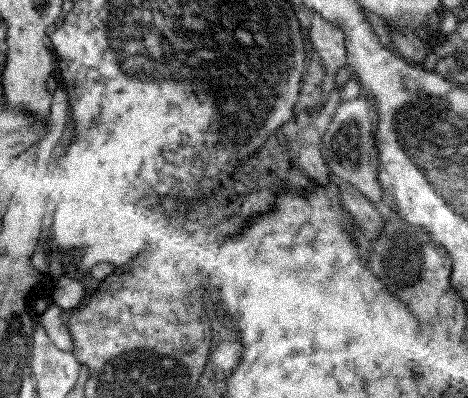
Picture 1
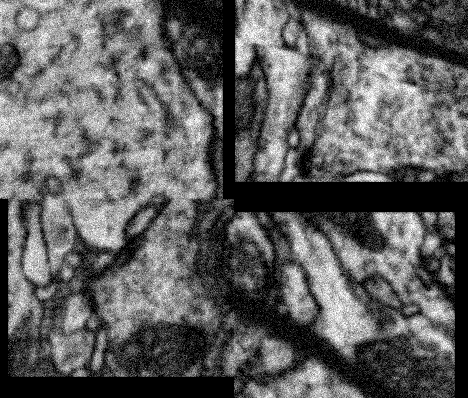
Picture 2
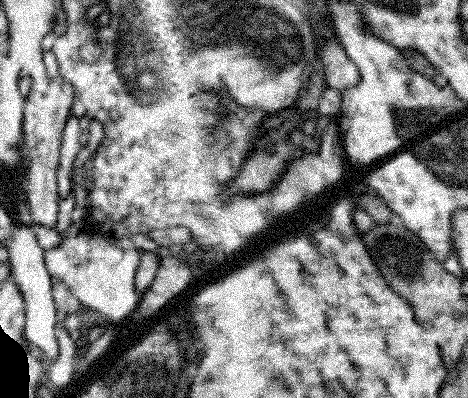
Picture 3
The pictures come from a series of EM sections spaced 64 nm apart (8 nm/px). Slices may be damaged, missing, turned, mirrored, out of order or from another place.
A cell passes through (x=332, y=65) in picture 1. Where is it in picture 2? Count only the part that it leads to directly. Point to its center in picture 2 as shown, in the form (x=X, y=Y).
(x=303, y=312)

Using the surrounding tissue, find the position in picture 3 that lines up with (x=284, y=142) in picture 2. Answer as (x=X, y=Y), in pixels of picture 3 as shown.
(x=56, y=199)

